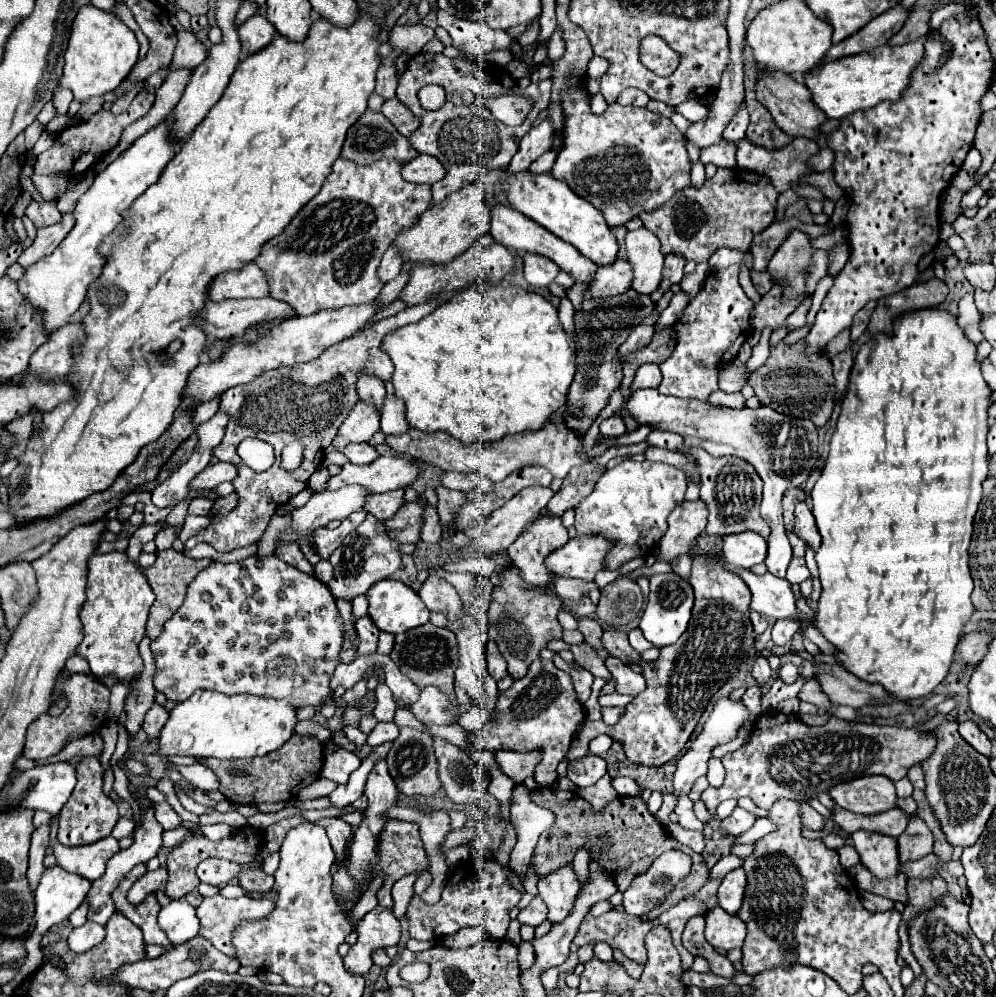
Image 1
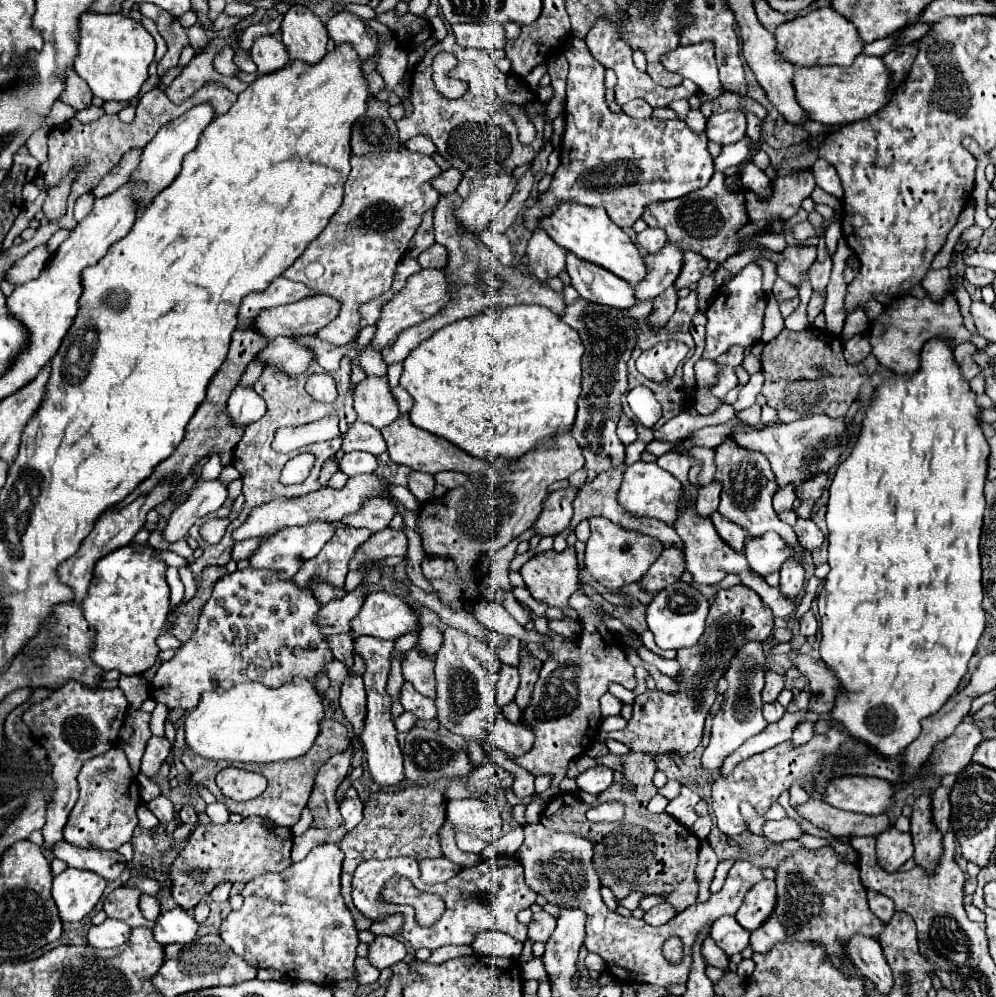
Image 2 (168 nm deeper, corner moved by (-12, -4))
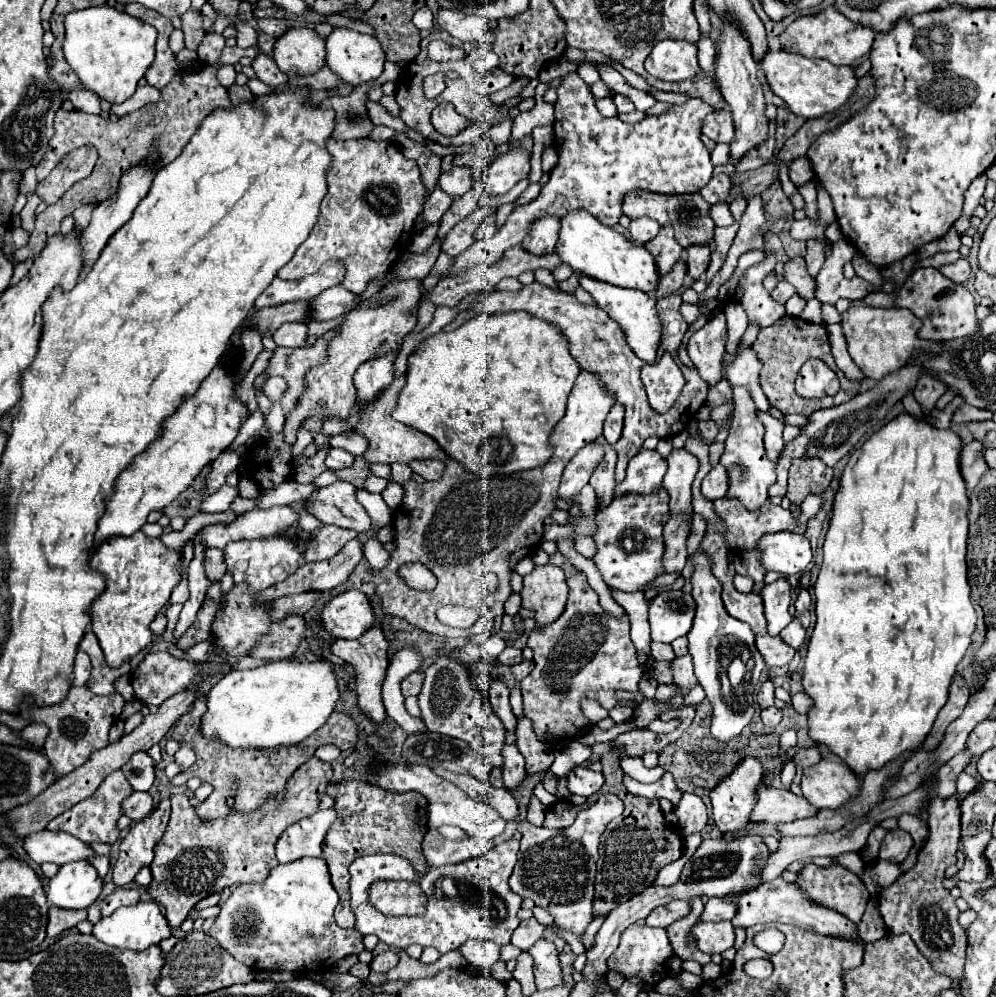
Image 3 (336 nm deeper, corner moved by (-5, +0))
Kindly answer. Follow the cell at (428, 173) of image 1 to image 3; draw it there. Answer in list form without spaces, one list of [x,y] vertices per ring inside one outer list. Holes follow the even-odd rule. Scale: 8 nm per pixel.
[[[454,168],[450,172],[444,172],[438,178],[438,186],[446,194],[450,194],[452,198],[460,198],[460,196],[464,196],[474,186],[472,170],[470,168]]]

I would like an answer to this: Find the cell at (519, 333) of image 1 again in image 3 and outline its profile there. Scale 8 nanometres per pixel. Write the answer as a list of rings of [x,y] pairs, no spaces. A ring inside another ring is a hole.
[[[512,312],[506,316],[480,314],[480,316],[474,316],[472,320],[464,322],[460,328],[456,328],[452,332],[438,332],[438,334],[426,338],[418,346],[418,350],[408,360],[406,386],[398,394],[396,408],[392,410],[392,418],[434,438],[438,442],[438,446],[452,460],[460,462],[462,468],[466,468],[466,472],[480,474],[480,476],[496,476],[496,474],[514,474],[514,472],[522,472],[522,470],[532,470],[532,468],[544,466],[554,454],[554,446],[550,444],[550,434],[552,434],[554,426],[566,414],[566,400],[570,396],[574,380],[578,378],[578,372],[580,372],[578,362],[570,356],[566,340],[562,340],[562,334],[552,324],[546,324],[544,320],[534,320],[534,316],[526,316],[526,312]]]

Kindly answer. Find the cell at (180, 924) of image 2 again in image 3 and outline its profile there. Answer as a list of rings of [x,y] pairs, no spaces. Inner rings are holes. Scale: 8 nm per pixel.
[[[148,900],[148,902],[138,902],[138,904],[134,904],[134,906],[118,908],[112,916],[106,916],[106,918],[100,920],[100,922],[94,926],[94,932],[92,932],[92,934],[94,934],[100,942],[104,942],[104,944],[108,944],[108,946],[140,952],[140,950],[146,950],[148,946],[160,944],[164,938],[172,936],[172,930],[170,930],[170,926],[166,924],[166,918],[164,918],[164,914],[160,912],[158,904],[156,904],[154,900]]]

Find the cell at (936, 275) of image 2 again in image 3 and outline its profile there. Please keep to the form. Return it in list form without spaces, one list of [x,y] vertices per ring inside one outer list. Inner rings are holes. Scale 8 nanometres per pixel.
[[[920,268],[916,270],[896,292],[896,300],[894,300],[896,308],[908,308],[916,314],[916,318],[920,318],[922,326],[918,330],[918,336],[924,340],[954,340],[954,338],[962,338],[962,336],[970,336],[970,332],[974,332],[974,328],[978,328],[978,320],[976,320],[976,304],[972,294],[968,292],[966,286],[956,284],[952,280],[948,280],[946,276],[942,276],[936,268]]]

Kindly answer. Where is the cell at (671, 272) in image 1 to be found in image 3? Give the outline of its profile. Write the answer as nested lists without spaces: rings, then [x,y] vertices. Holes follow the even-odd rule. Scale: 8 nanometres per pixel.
[[[700,244],[700,246],[690,246],[686,250],[688,250],[688,276],[698,280],[708,268],[710,248],[706,244]]]

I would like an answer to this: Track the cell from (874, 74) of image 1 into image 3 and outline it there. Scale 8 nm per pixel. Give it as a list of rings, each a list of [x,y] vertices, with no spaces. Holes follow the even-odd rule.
[[[768,50],[760,60],[760,70],[770,90],[780,96],[796,116],[804,118],[818,118],[824,112],[840,108],[852,96],[858,82],[852,66],[834,66],[820,58],[806,58],[784,50]]]

